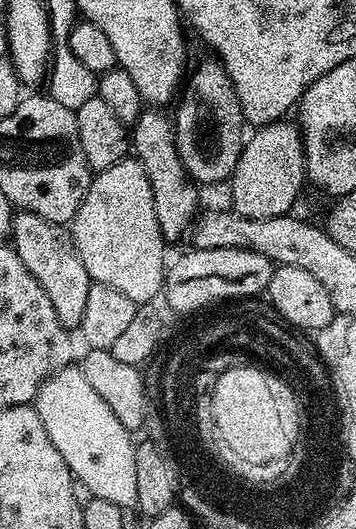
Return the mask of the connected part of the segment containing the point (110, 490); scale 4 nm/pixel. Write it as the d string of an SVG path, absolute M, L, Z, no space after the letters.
M79 367L53 373L40 386L34 408L46 427L46 435L50 435L54 447L58 447L58 455L62 455L70 467L75 478L74 497L80 505L85 505L94 496L122 507L135 506L138 487L134 487L136 445L132 441L133 434L118 423L114 411L110 411L102 395L90 387Z

